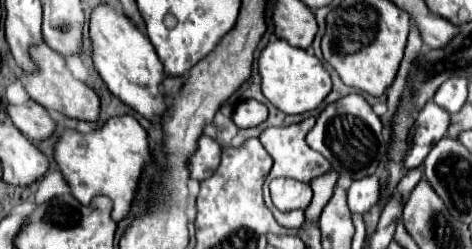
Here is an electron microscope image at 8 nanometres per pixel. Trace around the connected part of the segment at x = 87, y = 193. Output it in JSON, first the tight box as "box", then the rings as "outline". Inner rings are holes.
{"box":[53,115,151,221],"outline":[[[131,115],[111,117],[103,127],[91,131],[89,135],[73,129],[63,129],[61,137],[55,143],[53,155],[59,171],[63,173],[71,189],[71,195],[81,205],[89,205],[95,195],[107,195],[113,201],[111,217],[115,221],[123,219],[129,213],[141,169],[147,161],[151,161],[147,133]]]}

